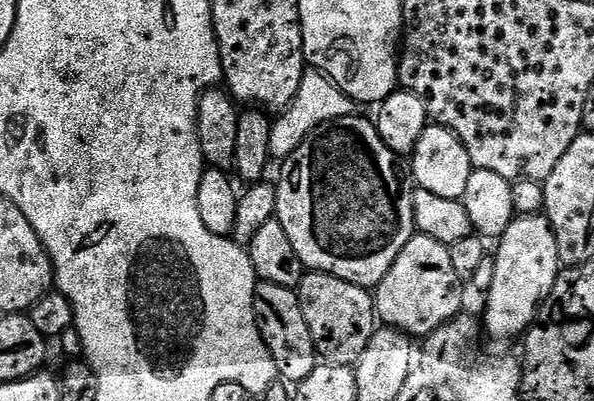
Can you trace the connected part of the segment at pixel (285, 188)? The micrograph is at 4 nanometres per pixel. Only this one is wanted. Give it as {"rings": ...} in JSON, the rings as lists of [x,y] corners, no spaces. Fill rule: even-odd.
{"rings":[[[352,114],[317,126],[293,150],[293,154],[282,161],[279,180],[275,184],[277,210],[275,215],[285,226],[297,258],[301,258],[304,269],[327,272],[345,282],[353,282],[368,290],[379,287],[389,274],[389,266],[401,254],[401,250],[416,235],[413,218],[413,188],[408,177],[399,173],[397,153],[389,150],[381,138],[374,119]]]}

